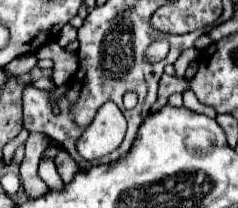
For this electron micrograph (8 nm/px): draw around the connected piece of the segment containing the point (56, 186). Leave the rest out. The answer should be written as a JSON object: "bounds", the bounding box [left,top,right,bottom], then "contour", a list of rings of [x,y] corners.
{"bounds":[39,158,63,190],"contour":[[[41,158],[41,162],[39,162],[39,176],[41,176],[41,180],[51,190],[61,190],[63,188],[63,180],[57,174],[57,168],[53,164],[53,158]]]}

